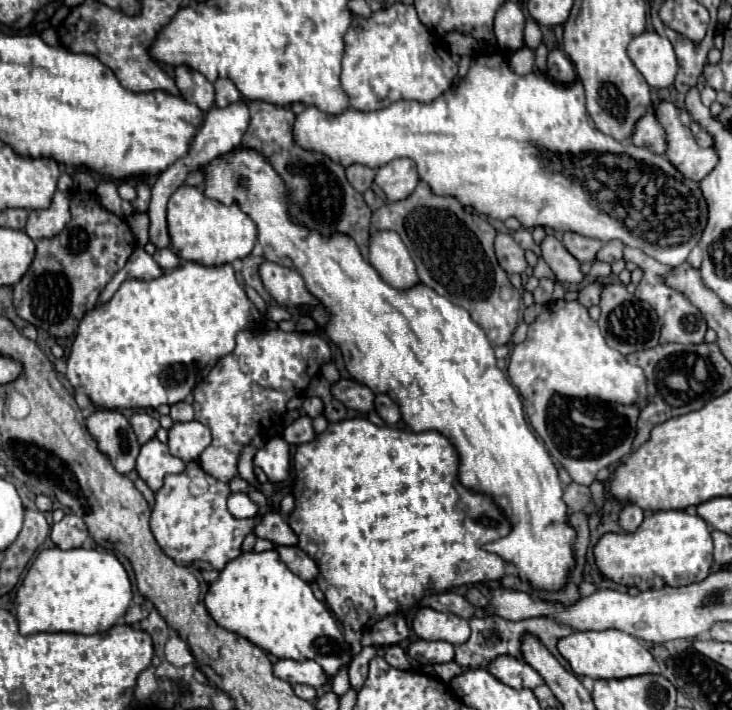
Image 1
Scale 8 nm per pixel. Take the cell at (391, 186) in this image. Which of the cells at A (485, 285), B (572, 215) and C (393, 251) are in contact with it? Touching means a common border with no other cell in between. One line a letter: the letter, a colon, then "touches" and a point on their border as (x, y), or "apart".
A: touches (405, 197)
B: touches (403, 157)
C: apart

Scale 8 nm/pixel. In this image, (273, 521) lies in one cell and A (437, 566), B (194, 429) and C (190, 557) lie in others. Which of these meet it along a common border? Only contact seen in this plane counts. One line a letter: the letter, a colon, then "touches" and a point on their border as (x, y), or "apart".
A: touches (291, 529)
B: apart
C: touches (256, 522)

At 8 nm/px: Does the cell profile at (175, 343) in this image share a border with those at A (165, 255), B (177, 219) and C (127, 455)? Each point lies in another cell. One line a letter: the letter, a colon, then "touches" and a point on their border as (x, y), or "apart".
A: touches (173, 269)
B: touches (206, 265)
C: touches (107, 409)

